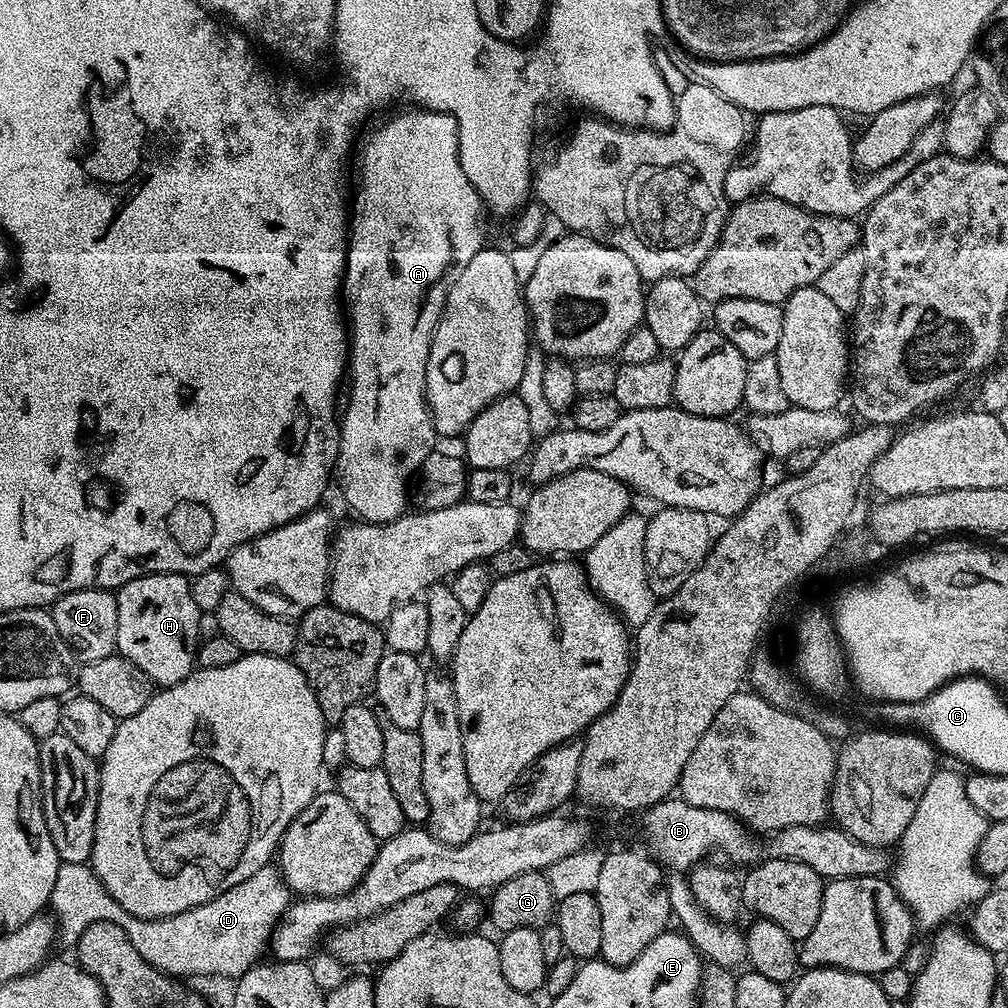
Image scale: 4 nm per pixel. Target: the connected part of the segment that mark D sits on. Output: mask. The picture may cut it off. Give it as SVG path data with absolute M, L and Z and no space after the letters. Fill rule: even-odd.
M60 864L49 900L59 943L75 949L79 936L94 922L110 921L126 932L127 938L150 966L172 978L184 976L232 976L239 978L256 967L269 947L273 926L292 900L288 885L273 865L263 867L245 882L231 887L218 898L182 914L164 919L139 919L122 909L100 880L91 865ZM260 956L260 957L259 957Z

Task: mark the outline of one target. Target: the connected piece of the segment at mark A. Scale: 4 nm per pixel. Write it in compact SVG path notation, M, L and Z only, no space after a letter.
M420 106L409 107L409 112L400 112L397 116L389 118L385 124L380 124L368 137L363 140L359 145L358 151L354 156L354 164L356 160L356 180L360 185L356 188L356 197L351 197L350 200L350 223L348 226L348 257L344 263L344 282L342 285L342 296L346 301L346 316L350 321L350 359L346 365L347 371L350 373L350 380L352 376L352 393L348 396L348 409L343 409L342 419L339 421L340 425L340 449L338 450L338 458L336 459L336 467L334 469L335 479L340 479L340 492L344 495L344 500L357 512L361 521L369 524L388 524L391 520L397 520L399 516L404 515L408 504L408 479L415 477L420 471L420 464L426 462L426 458L437 447L436 440L438 441L438 433L436 427L432 424L432 411L428 408L428 399L424 396L424 383L426 382L426 362L430 354L430 346L432 345L432 335L436 329L436 324L440 321L440 315L444 312L444 304L448 300L448 291L450 286L458 278L458 274L462 274L462 270L466 270L466 266L470 266L470 258L474 258L474 254L478 254L480 248L485 247L486 240L484 240L484 216L486 217L486 209L484 206L483 198L478 194L478 190L470 182L470 178L466 178L466 174L460 165L460 125L457 124L456 119L448 112L430 112Z

